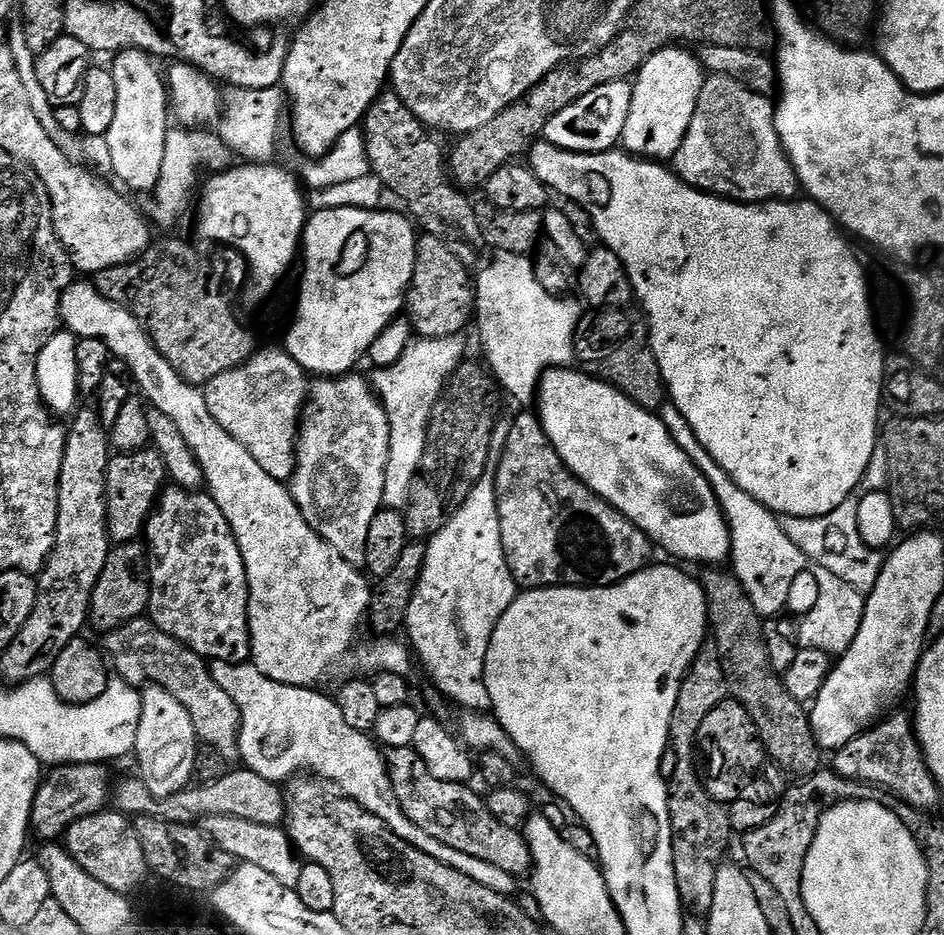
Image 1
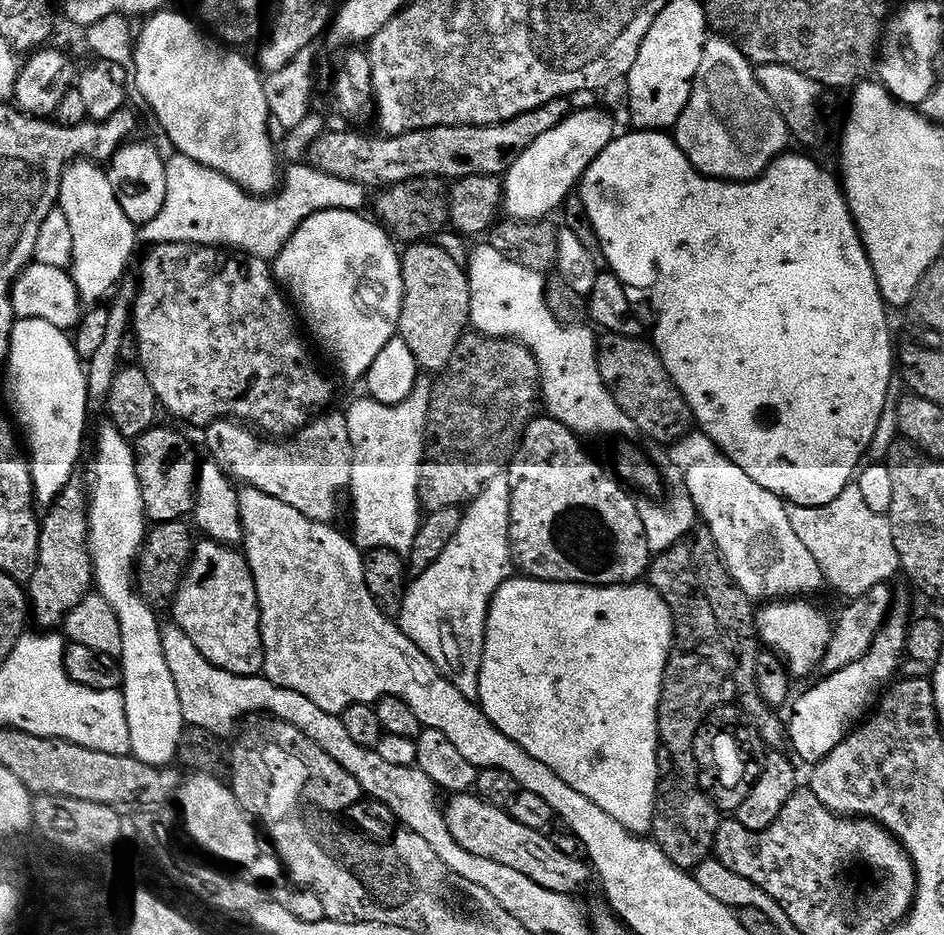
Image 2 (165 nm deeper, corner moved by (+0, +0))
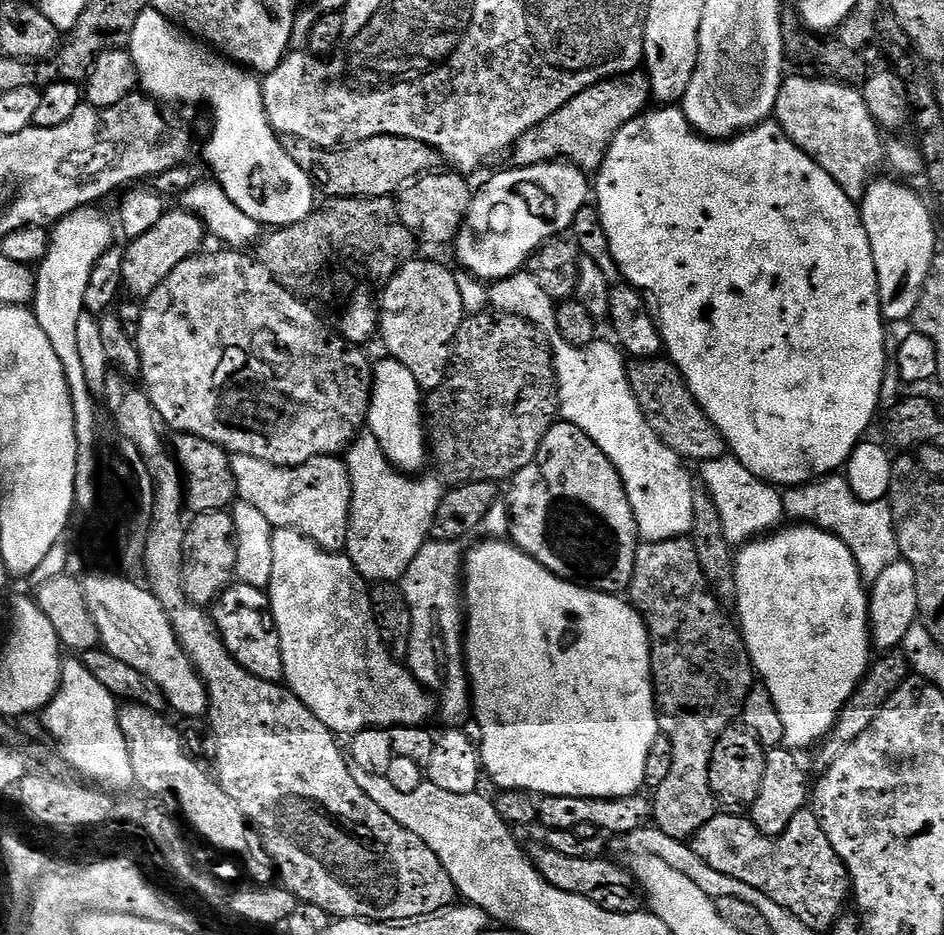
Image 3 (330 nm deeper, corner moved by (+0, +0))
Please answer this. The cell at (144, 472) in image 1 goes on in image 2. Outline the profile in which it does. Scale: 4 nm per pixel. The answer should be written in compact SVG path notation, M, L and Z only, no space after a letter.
M153 426L134 441L136 473L142 486L144 515L152 524L165 524L191 517L196 501L196 452L178 429L160 427Z

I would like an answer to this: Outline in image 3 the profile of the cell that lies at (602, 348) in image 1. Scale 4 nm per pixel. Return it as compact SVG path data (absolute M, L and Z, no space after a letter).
M664 358L633 359L628 364L628 381L646 422L650 422L650 430L654 430L660 441L670 446L670 450L674 450L681 460L703 462L725 455L726 445L722 434L700 409L675 364Z

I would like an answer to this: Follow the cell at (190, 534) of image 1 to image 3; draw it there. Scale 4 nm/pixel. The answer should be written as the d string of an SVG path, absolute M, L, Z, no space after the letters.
M233 582L216 597L210 608L210 615L224 648L247 672L273 682L283 677L280 639L276 633L276 625L272 622L267 591Z

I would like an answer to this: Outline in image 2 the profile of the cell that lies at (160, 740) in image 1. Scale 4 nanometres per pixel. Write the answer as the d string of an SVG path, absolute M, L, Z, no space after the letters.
M110 422L96 432L96 453L92 456L92 465L88 468L88 553L92 555L94 588L114 610L120 623L122 634L122 650L118 657L122 673L122 691L126 702L126 722L130 726L131 755L138 757L141 765L157 770L169 767L171 760L177 759L180 751L180 739L185 730L182 714L182 698L178 698L178 686L174 686L174 674L170 674L170 666L166 666L166 658L162 650L162 624L156 621L157 613L153 605L145 600L138 591L134 579L134 569L144 546L146 535L146 517L142 502L142 486L136 473L136 453L133 445Z

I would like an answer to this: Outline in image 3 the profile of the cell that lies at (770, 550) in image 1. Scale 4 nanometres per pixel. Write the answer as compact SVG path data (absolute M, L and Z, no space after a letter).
M725 454L703 461L699 468L700 476L704 479L703 487L712 497L714 506L718 506L718 518L722 518L722 530L729 544L744 546L765 534L776 532L785 523L781 493L767 480L759 480L750 474L750 470L738 463L735 456Z

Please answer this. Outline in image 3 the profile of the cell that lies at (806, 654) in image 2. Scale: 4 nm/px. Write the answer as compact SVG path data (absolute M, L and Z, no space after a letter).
M784 526L765 538L746 544L735 553L734 571L736 573L734 605L736 604L737 610L740 611L738 627L743 635L744 644L748 648L748 656L752 660L755 675L766 686L766 690L770 690L770 698L774 698L774 706L778 706L778 718L782 722L782 730L784 731L784 744L792 750L808 748L812 743L815 745L817 742L823 741L825 736L831 732L837 714L842 710L845 702L854 694L854 690L860 684L860 679L868 672L874 645L871 635L869 635L868 596L866 595L865 581L861 579L860 571L856 567L846 544L834 534L811 526Z

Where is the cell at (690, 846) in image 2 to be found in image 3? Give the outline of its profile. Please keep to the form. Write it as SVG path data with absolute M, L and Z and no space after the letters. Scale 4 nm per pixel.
M691 539L641 543L636 549L634 578L627 595L648 627L648 645L652 651L652 691L656 694L660 731L674 750L670 774L666 774L662 786L654 789L650 796L651 823L662 830L662 834L688 842L698 830L702 830L702 826L706 826L706 822L718 815L718 805L710 790L710 758L716 739L739 717L740 707L746 702L746 694L754 683L752 660L739 627L733 617L731 620L724 613L725 605L702 574L702 566L698 566L698 550L694 550Z

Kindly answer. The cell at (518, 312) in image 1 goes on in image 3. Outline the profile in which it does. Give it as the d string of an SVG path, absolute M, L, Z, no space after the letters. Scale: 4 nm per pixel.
M527 272L496 280L489 287L488 299L496 312L522 317L548 337L555 366L559 415L563 423L578 426L582 434L590 437L618 470L634 510L641 541L662 542L687 537L694 522L694 485L684 469L687 468L685 461L650 430L650 422L646 422L628 381L625 353L615 343L607 344L604 338L597 338L584 348L570 346L557 332L556 302Z

